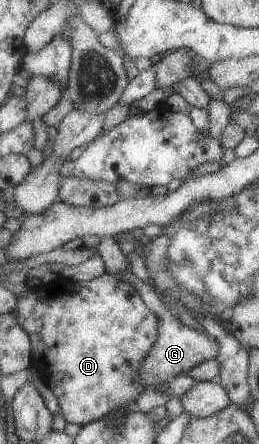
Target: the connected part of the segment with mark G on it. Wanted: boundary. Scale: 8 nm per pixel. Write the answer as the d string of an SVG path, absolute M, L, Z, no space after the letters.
M133 273L113 276L122 281L129 282L129 284L133 284L139 294L143 296L143 302L147 304L147 308L154 314L157 314L159 318L160 333L157 342L153 345L153 348L146 358L146 362L140 369L140 377L146 384L146 388L155 390L159 385L169 382L173 377L188 374L189 370L195 365L216 358L220 351L220 344L214 336L207 332L199 332L199 330L194 330L183 324L177 316L171 314L171 312L165 308L160 296L156 294L154 289L144 284Z

